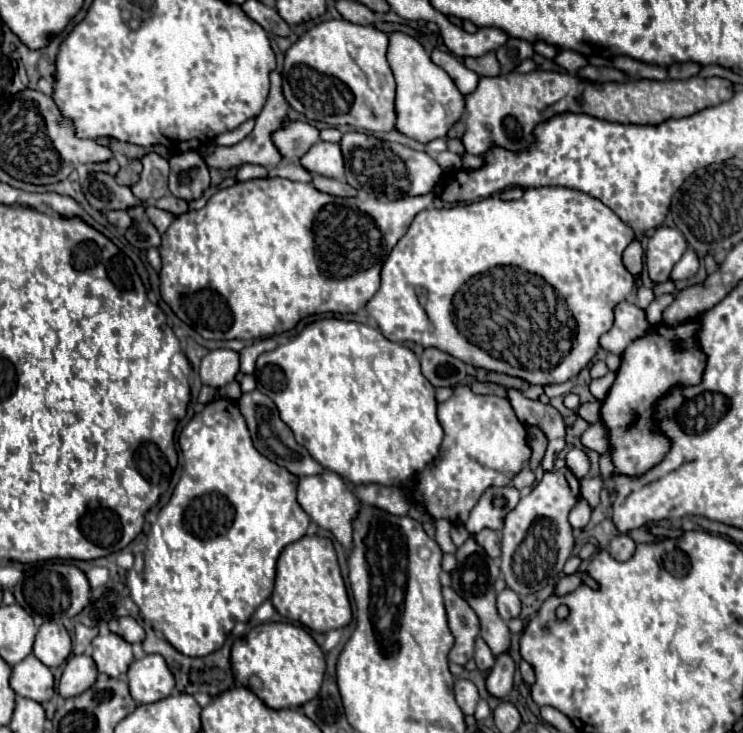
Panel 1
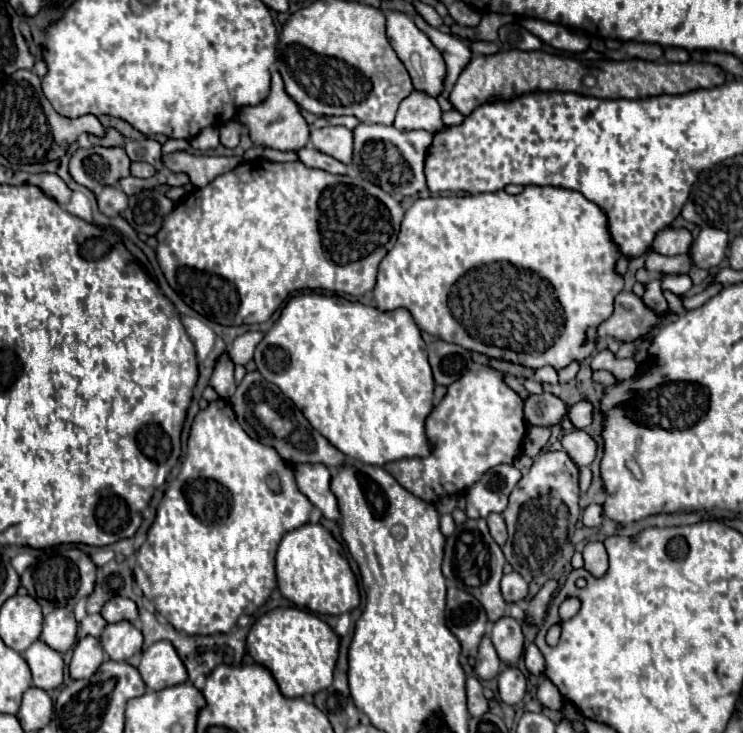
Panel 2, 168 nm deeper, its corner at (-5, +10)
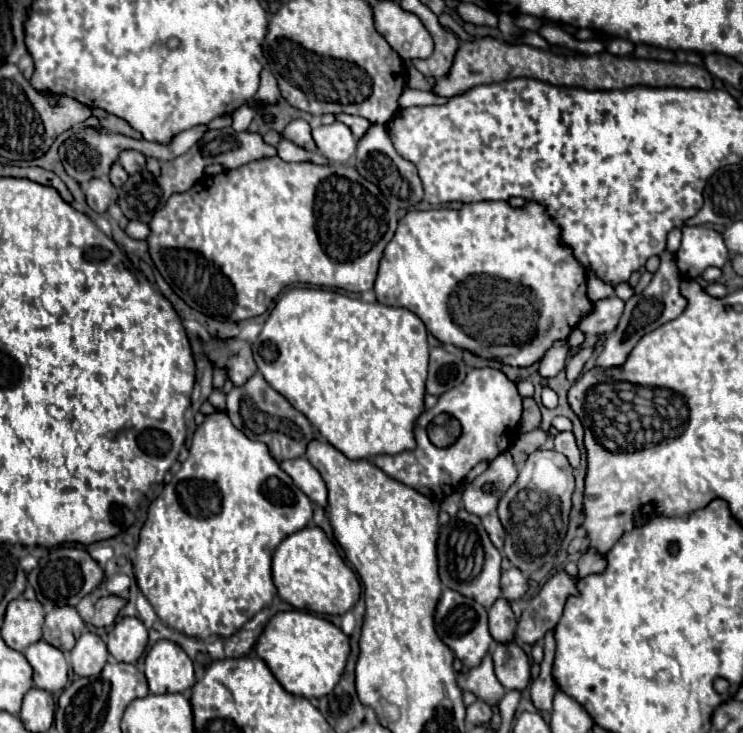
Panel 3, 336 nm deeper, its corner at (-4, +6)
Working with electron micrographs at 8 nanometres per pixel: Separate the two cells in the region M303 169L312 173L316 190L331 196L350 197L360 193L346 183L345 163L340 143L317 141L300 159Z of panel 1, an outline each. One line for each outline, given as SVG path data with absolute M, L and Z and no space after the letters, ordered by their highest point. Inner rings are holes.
M317 141L309 147L306 154L300 159L303 169L317 173L327 178L344 181L346 179L345 163L340 143L334 141Z
M312 173L312 185L315 186L316 190L320 190L324 194L331 194L331 196L350 197L360 194L357 189L350 186L345 180L339 181L317 173Z

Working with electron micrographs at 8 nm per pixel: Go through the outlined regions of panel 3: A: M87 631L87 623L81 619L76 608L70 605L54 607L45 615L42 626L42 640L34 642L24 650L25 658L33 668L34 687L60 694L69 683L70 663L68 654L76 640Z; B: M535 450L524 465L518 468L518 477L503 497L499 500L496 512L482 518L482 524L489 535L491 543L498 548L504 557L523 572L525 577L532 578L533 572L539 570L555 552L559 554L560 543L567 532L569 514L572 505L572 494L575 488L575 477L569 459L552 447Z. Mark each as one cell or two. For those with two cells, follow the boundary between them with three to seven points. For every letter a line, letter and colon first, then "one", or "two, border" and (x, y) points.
A: two, border (42, 639), (44, 638), (67, 654)
B: two, border (497, 512), (498, 520), (505, 532), (502, 551)

